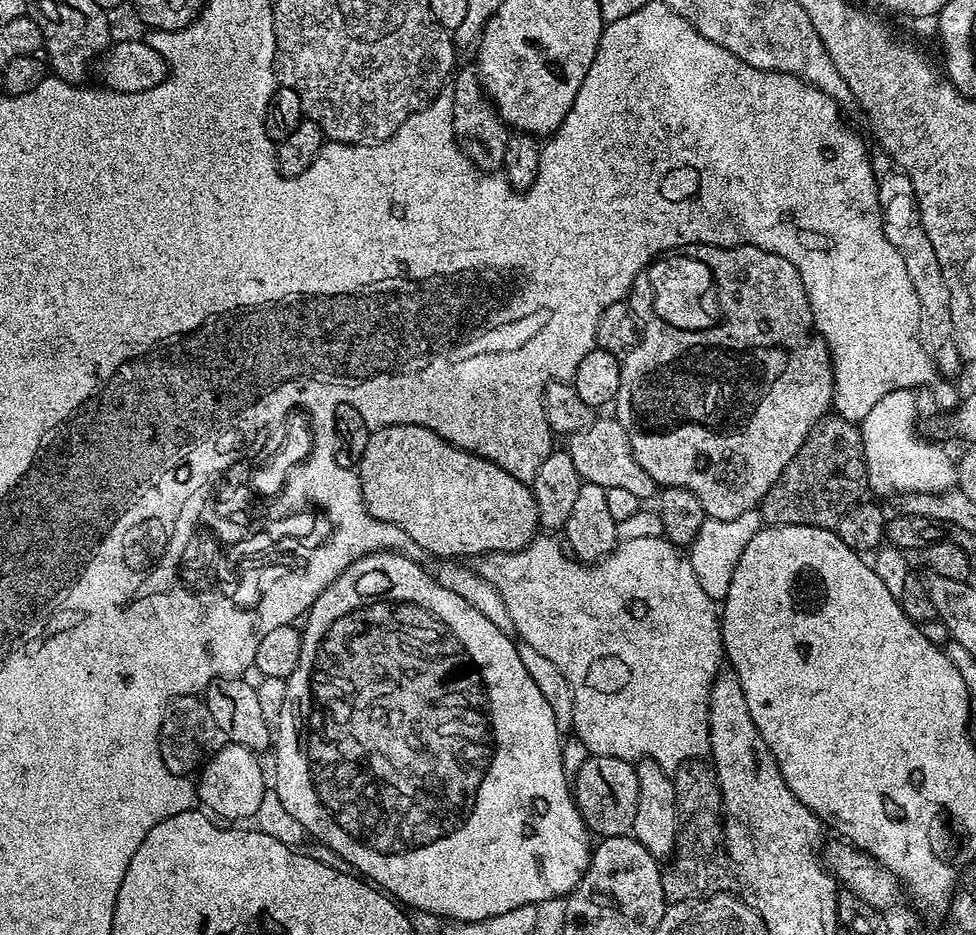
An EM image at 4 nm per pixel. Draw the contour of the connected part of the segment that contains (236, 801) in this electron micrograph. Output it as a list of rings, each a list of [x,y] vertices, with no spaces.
[[[235,742],[225,745],[203,761],[199,769],[200,780],[195,781],[196,794],[199,803],[209,813],[217,817],[229,816],[232,819],[229,821],[240,822],[243,816],[252,816],[260,808],[260,799],[264,796],[264,772],[260,769],[259,758],[252,753],[255,751],[249,745]]]

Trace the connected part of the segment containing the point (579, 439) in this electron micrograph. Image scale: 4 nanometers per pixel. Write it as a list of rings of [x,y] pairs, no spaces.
[[[596,418],[584,429],[571,433],[567,440],[566,450],[574,458],[574,470],[578,470],[583,483],[603,488],[618,486],[622,490],[627,490],[629,494],[634,494],[642,502],[648,502],[655,494],[656,476],[638,464],[631,446],[632,437],[619,420]]]

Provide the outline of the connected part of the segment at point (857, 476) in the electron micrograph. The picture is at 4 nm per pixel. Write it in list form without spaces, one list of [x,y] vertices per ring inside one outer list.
[[[839,414],[820,420],[812,428],[812,433],[804,440],[800,449],[791,453],[782,474],[770,486],[758,505],[758,512],[765,516],[769,525],[774,524],[816,524],[819,528],[835,525],[845,515],[848,503],[852,500],[852,491],[866,480],[867,462],[864,461],[864,448],[859,427],[851,420],[845,420]]]

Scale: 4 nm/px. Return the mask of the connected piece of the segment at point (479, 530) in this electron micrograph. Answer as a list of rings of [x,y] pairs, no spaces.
[[[417,424],[416,444],[416,468],[412,468],[412,474],[420,474],[420,464],[428,458],[428,482],[412,482],[414,488],[408,490],[408,504],[404,510],[406,520],[392,523],[393,529],[405,532],[422,551],[432,556],[442,556],[438,558],[480,558],[486,552],[522,552],[533,543],[532,535],[538,532],[540,519],[536,497],[527,483],[514,478],[497,464],[459,448],[450,440],[444,440],[434,430]]]

